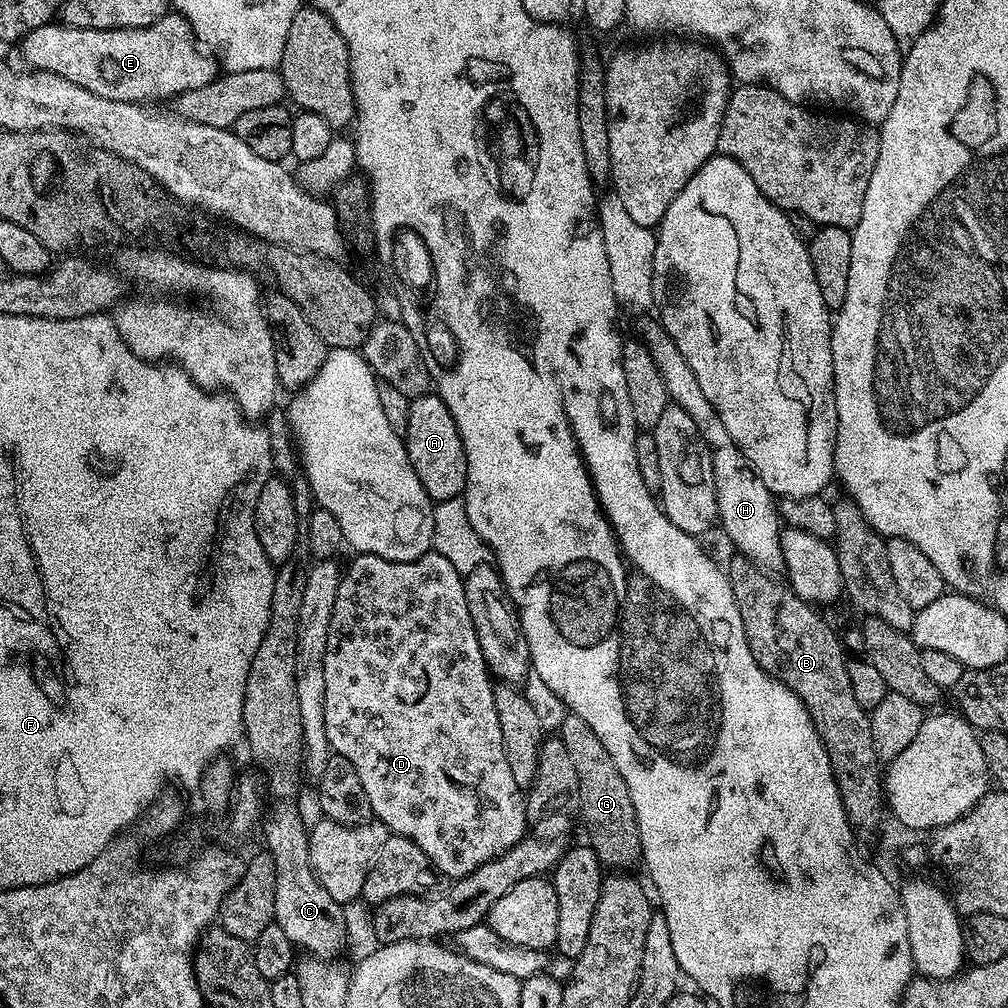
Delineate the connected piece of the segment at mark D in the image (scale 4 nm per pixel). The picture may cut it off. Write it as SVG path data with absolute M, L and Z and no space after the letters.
M435 550L427 552L422 558L410 562L390 562L378 558L369 552L353 555L352 565L343 569L338 598L334 598L334 614L330 618L330 634L326 638L326 654L324 655L324 677L326 678L326 738L329 749L335 755L346 758L357 771L362 782L372 816L383 824L393 836L403 836L406 840L420 847L420 853L428 859L437 873L444 872L451 878L470 876L478 866L490 862L506 850L514 847L524 839L526 829L526 796L514 782L510 774L509 763L502 744L502 733L499 730L498 712L494 706L494 682L490 677L488 663L484 661L482 650L478 646L478 638L474 630L474 622L470 610L466 606L464 593L464 577L442 554Z

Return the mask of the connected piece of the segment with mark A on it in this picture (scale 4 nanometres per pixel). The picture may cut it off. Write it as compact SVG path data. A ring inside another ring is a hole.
M438 394L417 396L408 406L408 425L403 436L408 461L422 482L422 490L434 502L455 500L464 491L466 482L466 454L458 426L442 398Z

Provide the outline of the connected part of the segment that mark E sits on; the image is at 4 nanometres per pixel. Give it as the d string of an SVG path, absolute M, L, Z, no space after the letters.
M177 12L168 13L170 14L161 15L153 23L138 28L86 28L70 24L60 26L57 22L49 22L24 37L22 55L33 69L58 74L98 97L139 103L158 102L156 100L160 98L171 99L188 89L208 85L216 79L218 69L217 61L213 57L192 56L192 46L188 41L176 42L184 34L187 35L187 21Z

